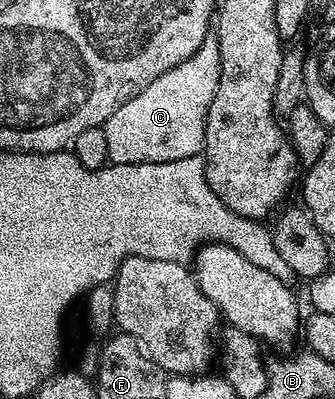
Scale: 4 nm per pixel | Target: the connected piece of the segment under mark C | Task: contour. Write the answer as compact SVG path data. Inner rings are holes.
M209 34L186 62L154 78L150 86L110 114L102 126L107 159L114 164L153 164L200 156L204 151L206 114L218 90L219 77L220 47L215 35Z

